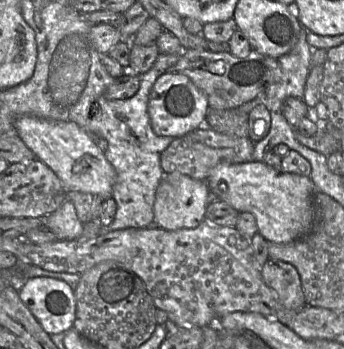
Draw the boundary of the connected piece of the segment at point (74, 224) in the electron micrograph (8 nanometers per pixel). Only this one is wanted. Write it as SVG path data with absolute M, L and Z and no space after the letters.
M65 200L55 212L46 217L46 227L59 241L78 239L84 232L85 224L78 219L75 206L69 200Z

